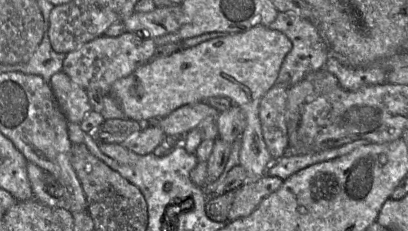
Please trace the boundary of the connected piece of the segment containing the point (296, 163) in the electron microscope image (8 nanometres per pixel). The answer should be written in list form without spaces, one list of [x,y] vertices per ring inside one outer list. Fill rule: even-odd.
[[[357,140],[342,147],[333,148],[314,154],[283,156],[278,160],[272,161],[267,168],[266,174],[271,177],[277,176],[282,180],[285,180],[298,171],[311,165],[336,159],[347,155],[361,146],[367,146],[369,144],[372,144],[369,140]]]

